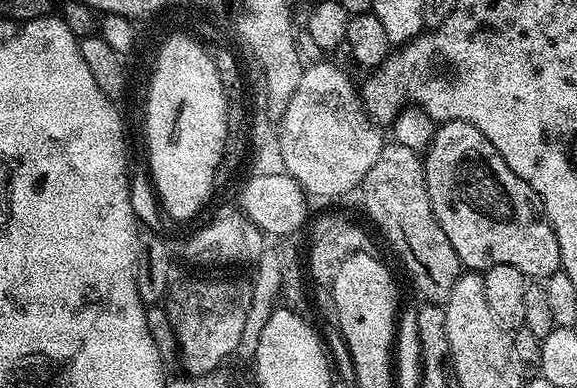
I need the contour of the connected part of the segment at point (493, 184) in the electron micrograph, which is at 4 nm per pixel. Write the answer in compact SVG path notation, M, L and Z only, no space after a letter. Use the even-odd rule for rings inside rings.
M463 120L440 123L428 150L423 154L423 161L425 183L435 220L439 228L443 228L443 236L451 240L451 248L455 248L466 271L484 272L495 264L511 264L511 268L519 268L519 272L523 272L526 279L544 280L561 269L559 240L539 196L527 180L515 176L515 172L507 168L507 160L499 156L491 140L487 140L487 136L479 132L479 128Z

